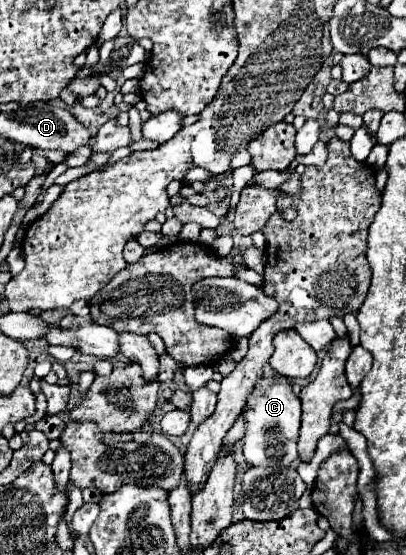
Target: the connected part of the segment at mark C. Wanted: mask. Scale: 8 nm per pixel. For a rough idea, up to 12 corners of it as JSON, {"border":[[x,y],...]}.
{"border":[[261,376],[243,410],[251,466],[297,460],[301,400]]}

